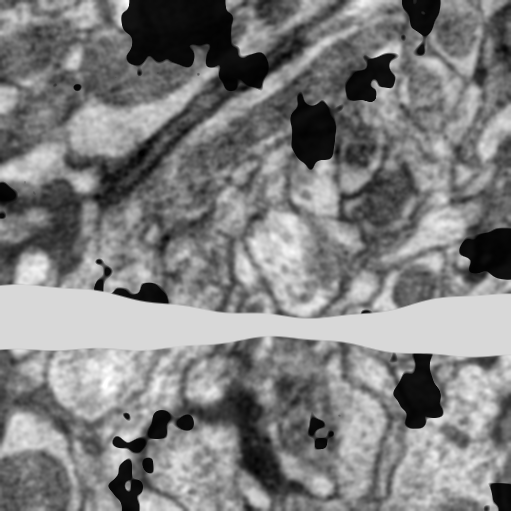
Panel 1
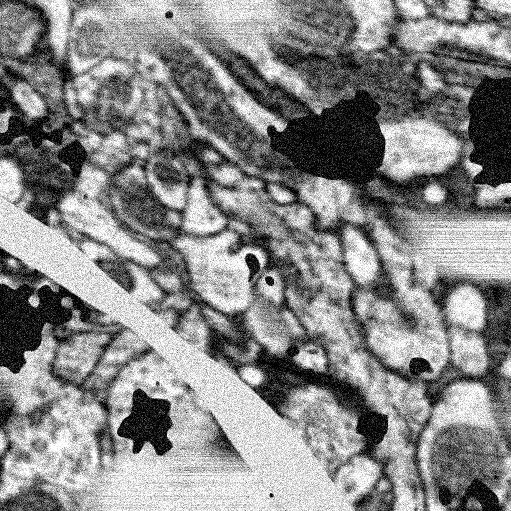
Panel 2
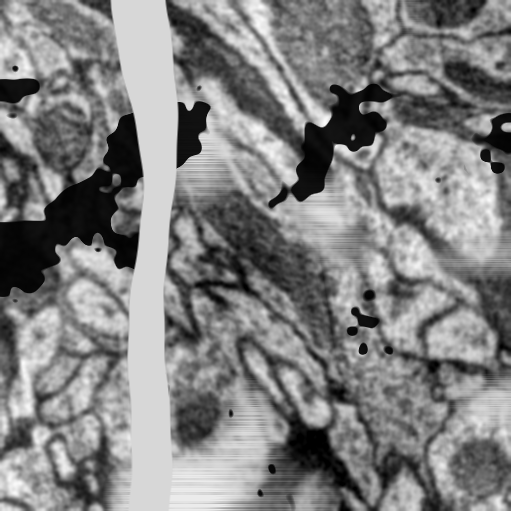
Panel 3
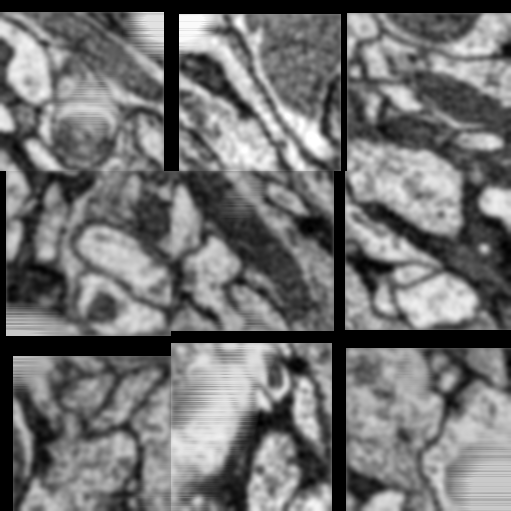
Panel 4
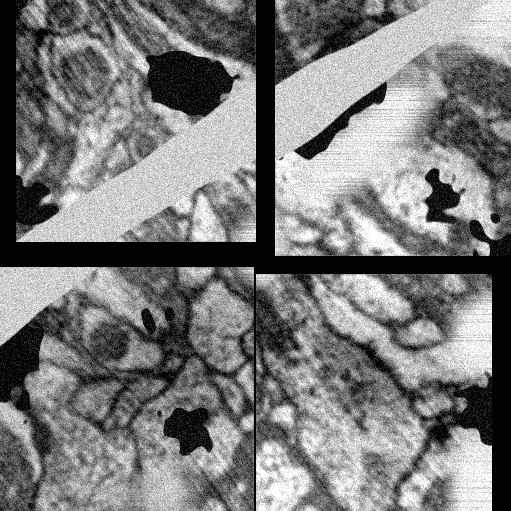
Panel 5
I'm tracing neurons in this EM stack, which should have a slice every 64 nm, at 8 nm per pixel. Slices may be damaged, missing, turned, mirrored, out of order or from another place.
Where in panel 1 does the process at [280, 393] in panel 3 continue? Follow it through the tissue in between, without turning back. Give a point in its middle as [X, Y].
[298, 260]

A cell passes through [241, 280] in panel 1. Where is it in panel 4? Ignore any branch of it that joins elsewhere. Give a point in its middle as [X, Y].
[255, 306]

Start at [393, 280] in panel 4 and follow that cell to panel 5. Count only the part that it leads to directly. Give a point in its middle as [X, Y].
[418, 334]

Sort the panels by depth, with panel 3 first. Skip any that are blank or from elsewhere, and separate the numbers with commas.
3, 4, 5, 2, 1

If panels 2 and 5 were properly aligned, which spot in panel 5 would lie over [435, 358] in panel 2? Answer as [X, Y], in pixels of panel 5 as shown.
[435, 402]

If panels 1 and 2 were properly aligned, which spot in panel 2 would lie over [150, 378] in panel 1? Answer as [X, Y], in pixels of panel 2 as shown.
[355, 349]

